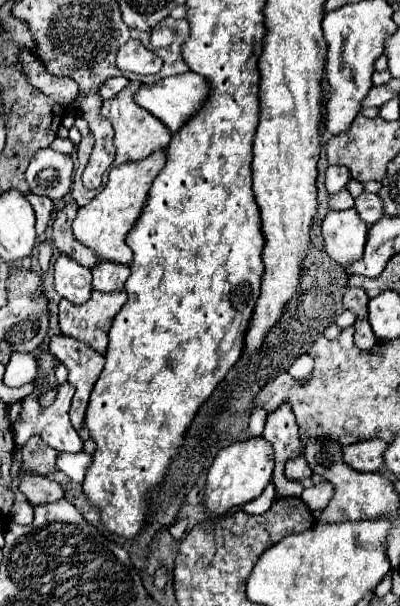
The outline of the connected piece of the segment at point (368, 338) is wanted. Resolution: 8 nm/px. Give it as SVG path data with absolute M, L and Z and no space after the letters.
M355 322L355 344L363 350L369 350L377 342L371 326L367 322Z

